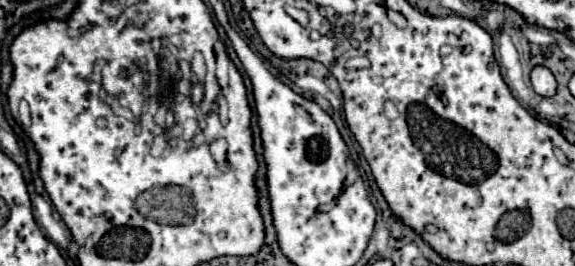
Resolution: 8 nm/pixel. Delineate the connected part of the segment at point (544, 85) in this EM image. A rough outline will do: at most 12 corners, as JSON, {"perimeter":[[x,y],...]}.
{"perimeter":[[547,67],[531,71],[531,85],[541,97],[553,97],[557,81]]}

